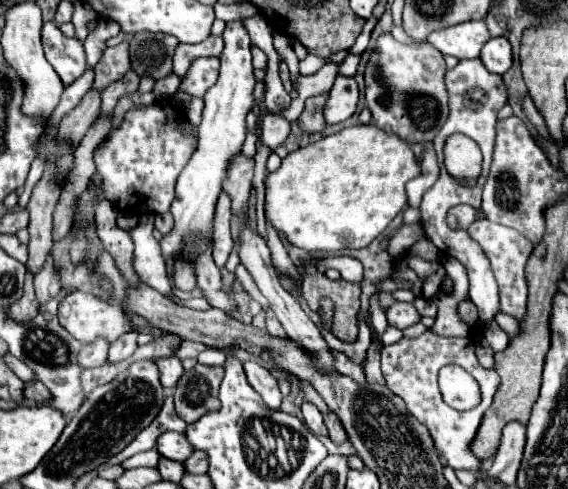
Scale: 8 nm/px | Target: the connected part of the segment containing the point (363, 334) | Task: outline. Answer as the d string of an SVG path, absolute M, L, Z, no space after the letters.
M359 318L359 336L357 336L357 340L353 344L335 338L330 331L324 328L321 328L320 331L331 349L345 352L358 365L361 365L366 360L367 351L371 344L371 332L369 332L369 326L365 324L363 318Z

